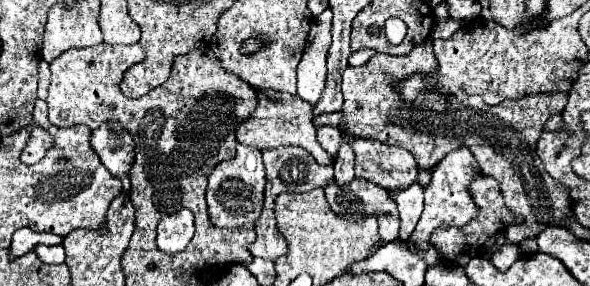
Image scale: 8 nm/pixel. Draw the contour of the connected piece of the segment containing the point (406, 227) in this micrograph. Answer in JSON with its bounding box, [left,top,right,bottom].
[395,183,424,241]

